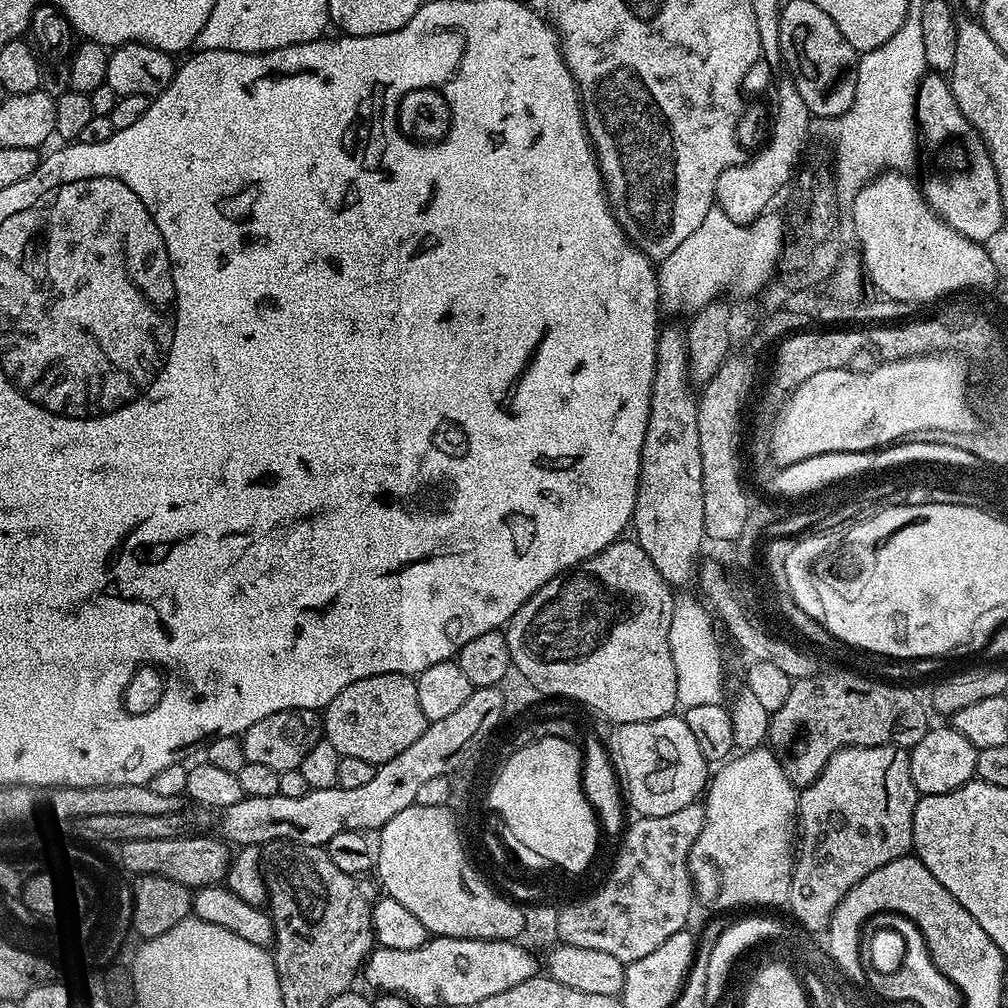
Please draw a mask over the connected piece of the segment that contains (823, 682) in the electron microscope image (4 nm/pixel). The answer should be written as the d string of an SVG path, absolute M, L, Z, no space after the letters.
M828 672L825 676L807 676L793 683L786 702L782 702L777 712L771 713L767 743L780 759L789 782L807 786L815 782L818 774L822 774L826 762L830 762L833 754L843 748L892 744L895 748L912 749L918 742L922 742L929 730L928 716L930 712L925 701L923 704L908 688L899 688L896 684L879 684L876 680L855 676L852 672Z

